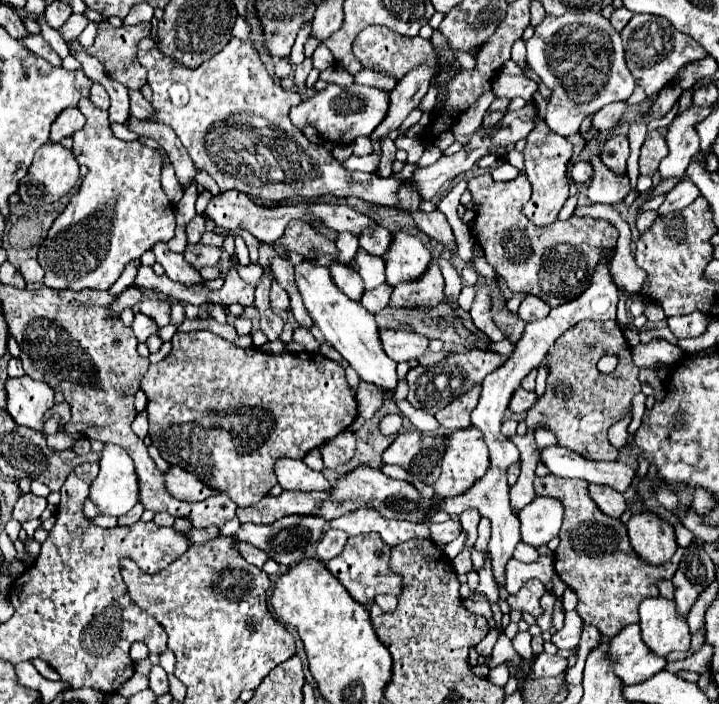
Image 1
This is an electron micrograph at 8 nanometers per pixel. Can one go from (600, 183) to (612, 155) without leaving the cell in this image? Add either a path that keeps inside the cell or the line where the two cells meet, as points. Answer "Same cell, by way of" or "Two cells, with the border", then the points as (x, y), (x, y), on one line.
Two cells, with the border (600, 157), (603, 164), (611, 172), (618, 175), (626, 175)

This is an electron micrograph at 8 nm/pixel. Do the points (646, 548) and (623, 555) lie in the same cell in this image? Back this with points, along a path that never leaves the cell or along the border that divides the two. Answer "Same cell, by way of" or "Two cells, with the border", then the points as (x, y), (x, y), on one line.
Two cells, with the border (627, 525), (632, 549), (642, 558), (642, 561), (648, 562), (648, 565), (663, 565), (665, 562), (670, 561), (678, 547), (686, 549)

